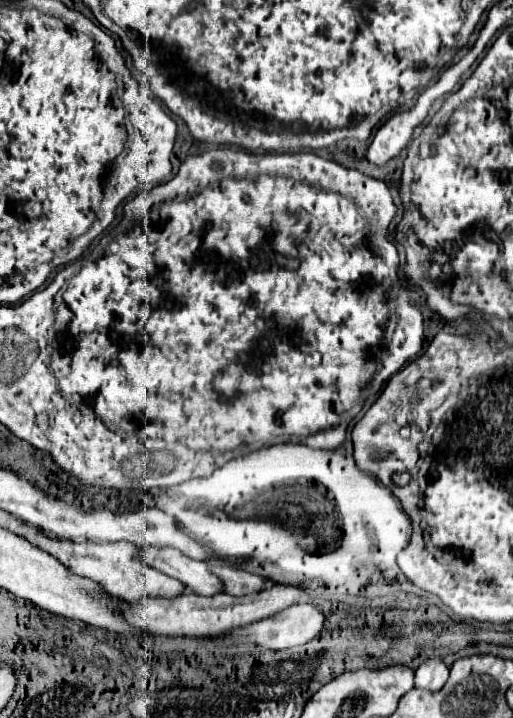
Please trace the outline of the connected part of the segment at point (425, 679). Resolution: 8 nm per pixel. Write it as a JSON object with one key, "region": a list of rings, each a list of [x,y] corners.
{"region":[[[427,660],[415,670],[415,686],[421,690],[441,690],[449,678],[449,668],[443,660]]]}

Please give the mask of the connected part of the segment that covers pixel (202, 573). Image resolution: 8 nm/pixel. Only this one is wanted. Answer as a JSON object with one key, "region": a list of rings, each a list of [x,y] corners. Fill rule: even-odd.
{"region":[[[139,548],[139,558],[151,566],[157,566],[157,570],[181,580],[185,586],[189,586],[191,592],[199,596],[215,596],[225,592],[221,578],[215,576],[205,562],[193,560],[179,550]]]}

